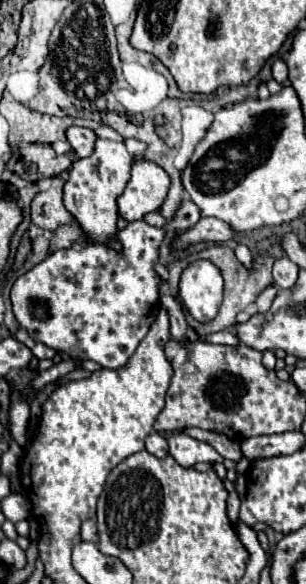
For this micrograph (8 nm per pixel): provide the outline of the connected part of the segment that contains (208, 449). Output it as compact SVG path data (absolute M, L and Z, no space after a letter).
M173 433L169 435L167 441L169 441L171 457L185 469L191 469L195 463L203 463L203 461L224 462L224 458L211 445L187 437L185 433Z

